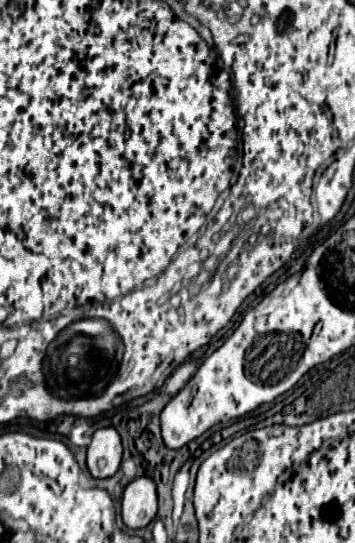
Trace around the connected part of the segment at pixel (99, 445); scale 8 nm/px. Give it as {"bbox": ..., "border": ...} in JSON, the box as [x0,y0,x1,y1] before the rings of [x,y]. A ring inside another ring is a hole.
{"bbox":[88,427,122,477],"border":[[[102,427],[88,445],[88,469],[92,477],[110,477],[122,461],[122,441],[114,427]]]}

